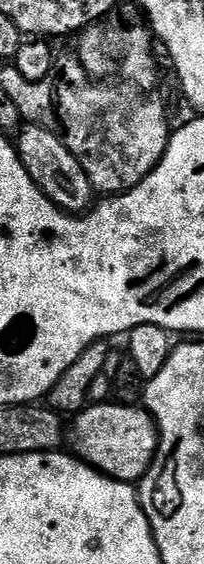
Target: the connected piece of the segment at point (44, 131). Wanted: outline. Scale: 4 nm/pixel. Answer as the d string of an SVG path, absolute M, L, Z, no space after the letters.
M27 124L17 136L17 149L31 178L38 186L68 212L83 212L92 205L93 187L85 168L80 164L78 156L68 148L66 141L58 133L51 131L47 124Z

